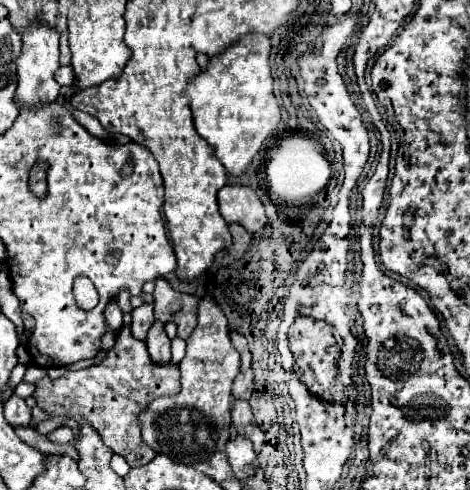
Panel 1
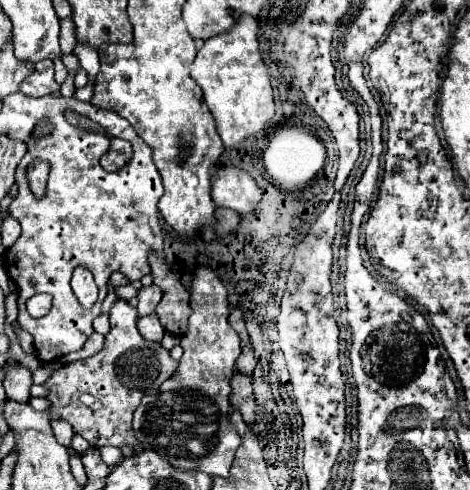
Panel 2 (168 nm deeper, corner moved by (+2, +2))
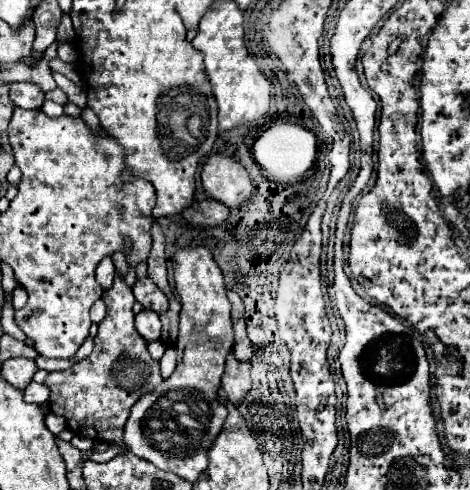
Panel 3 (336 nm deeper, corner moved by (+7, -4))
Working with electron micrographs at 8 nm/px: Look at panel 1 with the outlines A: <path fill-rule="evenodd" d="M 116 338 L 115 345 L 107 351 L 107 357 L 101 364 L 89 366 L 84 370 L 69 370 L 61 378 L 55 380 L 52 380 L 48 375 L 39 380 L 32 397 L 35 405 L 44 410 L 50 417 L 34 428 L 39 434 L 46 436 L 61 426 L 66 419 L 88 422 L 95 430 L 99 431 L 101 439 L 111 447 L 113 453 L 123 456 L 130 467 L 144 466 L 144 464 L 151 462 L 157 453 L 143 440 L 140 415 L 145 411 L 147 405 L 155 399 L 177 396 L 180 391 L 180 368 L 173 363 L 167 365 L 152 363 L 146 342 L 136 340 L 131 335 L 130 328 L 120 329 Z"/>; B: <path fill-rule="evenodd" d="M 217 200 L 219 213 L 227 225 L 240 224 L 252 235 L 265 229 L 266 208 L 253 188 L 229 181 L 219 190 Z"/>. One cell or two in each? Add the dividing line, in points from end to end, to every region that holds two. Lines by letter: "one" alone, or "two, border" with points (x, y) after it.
A: one
B: one

